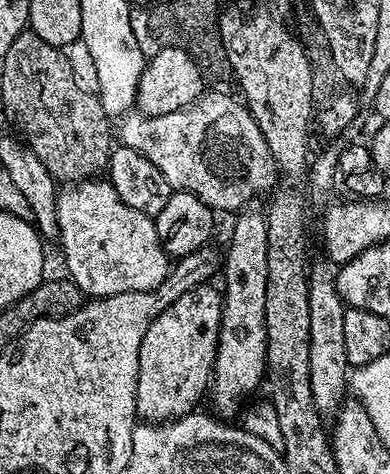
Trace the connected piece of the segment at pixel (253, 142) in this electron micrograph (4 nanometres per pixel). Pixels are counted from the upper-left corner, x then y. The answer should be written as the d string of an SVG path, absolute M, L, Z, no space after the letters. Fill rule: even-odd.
M204 91L198 100L181 110L173 110L173 114L147 116L141 111L132 110L118 121L117 140L122 147L145 154L145 158L149 158L149 162L153 162L153 166L157 166L157 170L165 174L165 182L169 182L172 190L188 192L201 198L201 202L205 202L219 214L238 213L250 205L247 203L258 192L270 193L276 187L275 158L269 148L269 142L265 142L265 134L261 134L246 103L239 98L234 100L223 92Z

